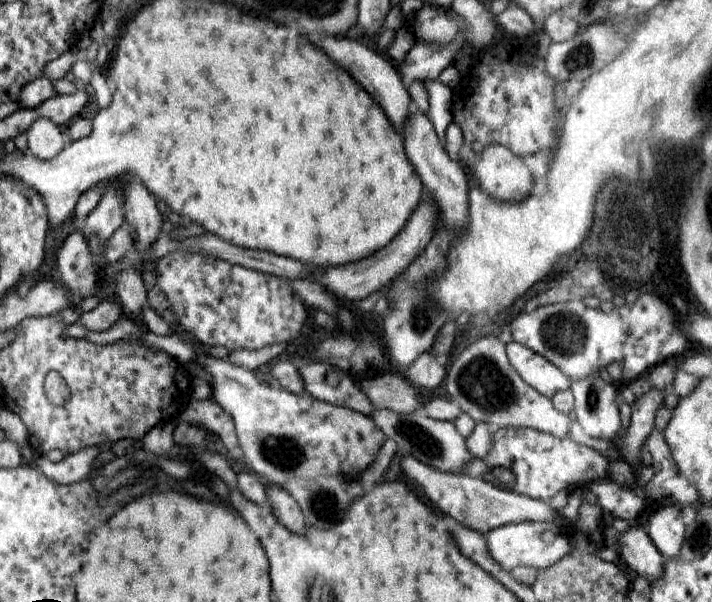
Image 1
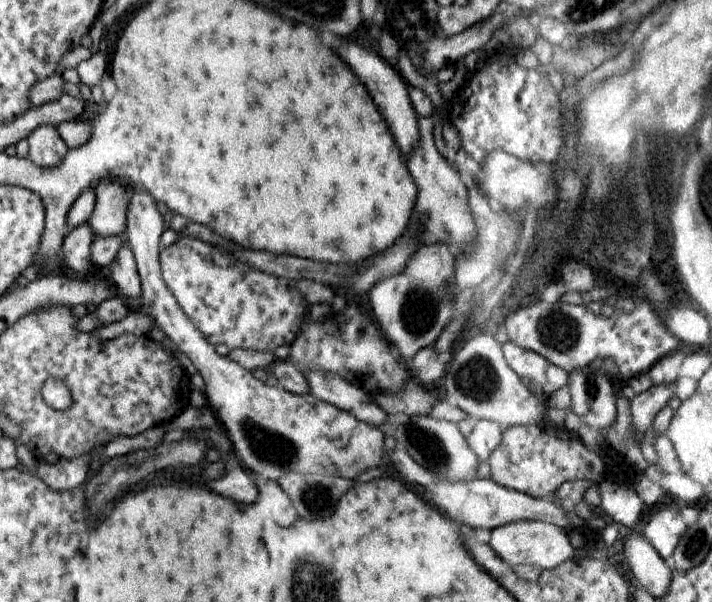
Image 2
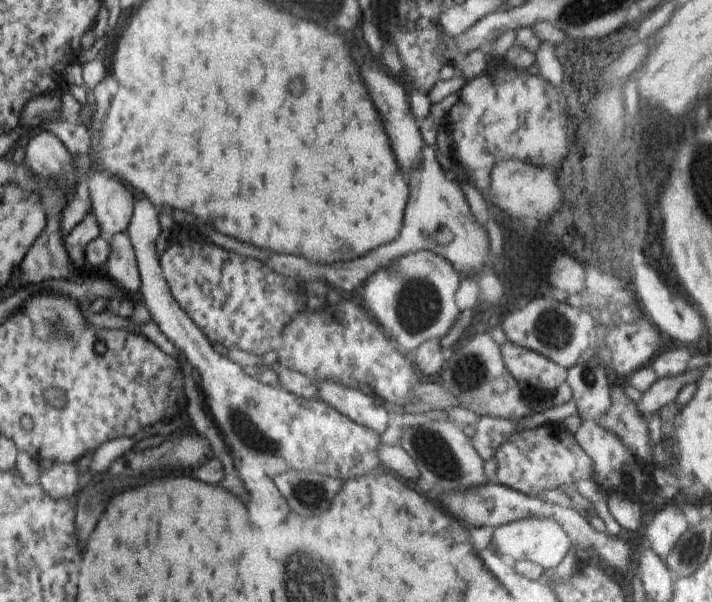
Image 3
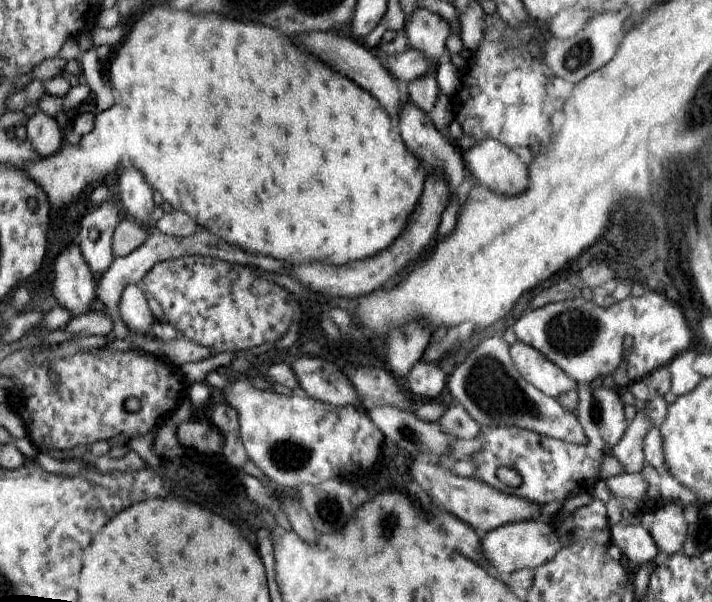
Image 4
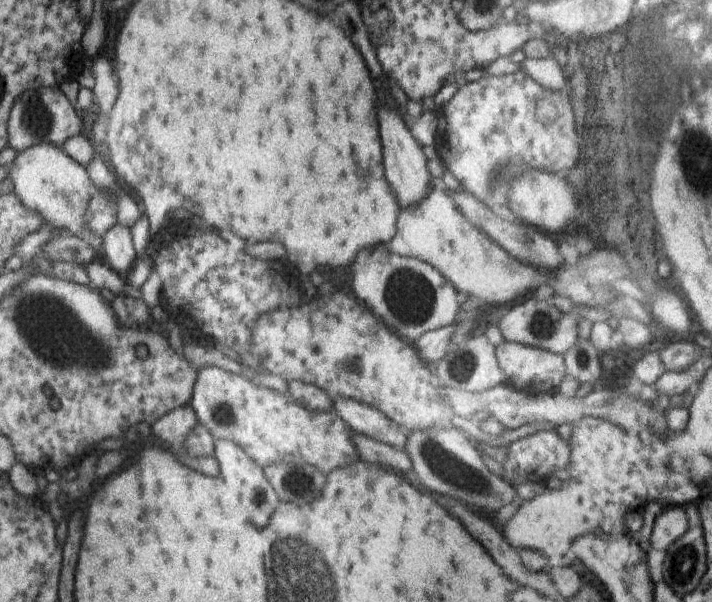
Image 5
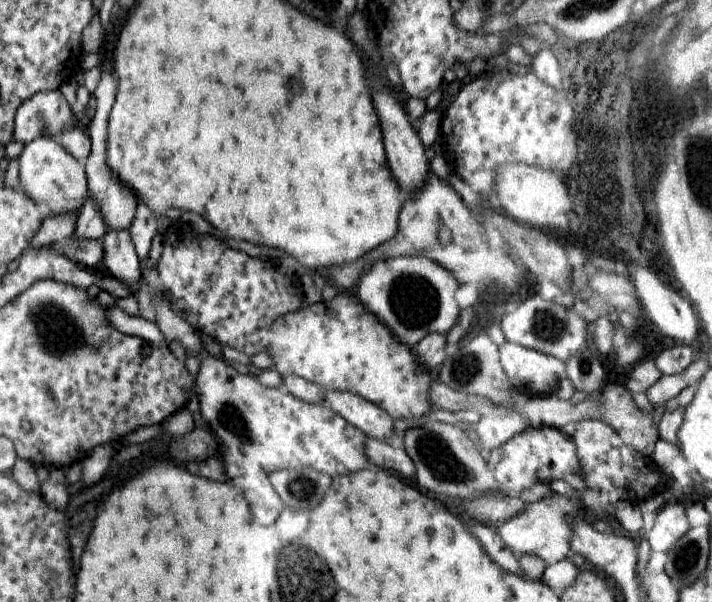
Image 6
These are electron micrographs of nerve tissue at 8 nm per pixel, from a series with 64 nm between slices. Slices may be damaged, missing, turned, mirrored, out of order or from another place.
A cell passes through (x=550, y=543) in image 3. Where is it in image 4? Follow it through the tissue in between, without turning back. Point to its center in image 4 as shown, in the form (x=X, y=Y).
(x=529, y=544)

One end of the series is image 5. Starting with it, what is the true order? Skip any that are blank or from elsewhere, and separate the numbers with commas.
5, 6, 3, 2, 1, 4

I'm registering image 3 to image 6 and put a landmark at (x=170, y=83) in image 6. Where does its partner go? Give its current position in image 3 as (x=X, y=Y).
(x=170, y=83)

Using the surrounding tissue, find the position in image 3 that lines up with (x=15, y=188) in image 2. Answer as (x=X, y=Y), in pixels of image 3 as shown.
(x=15, y=188)

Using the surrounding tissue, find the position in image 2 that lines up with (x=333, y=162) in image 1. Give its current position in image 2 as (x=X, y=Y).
(x=333, y=162)

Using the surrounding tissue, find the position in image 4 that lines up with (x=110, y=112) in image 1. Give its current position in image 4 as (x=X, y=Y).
(x=110, y=112)

